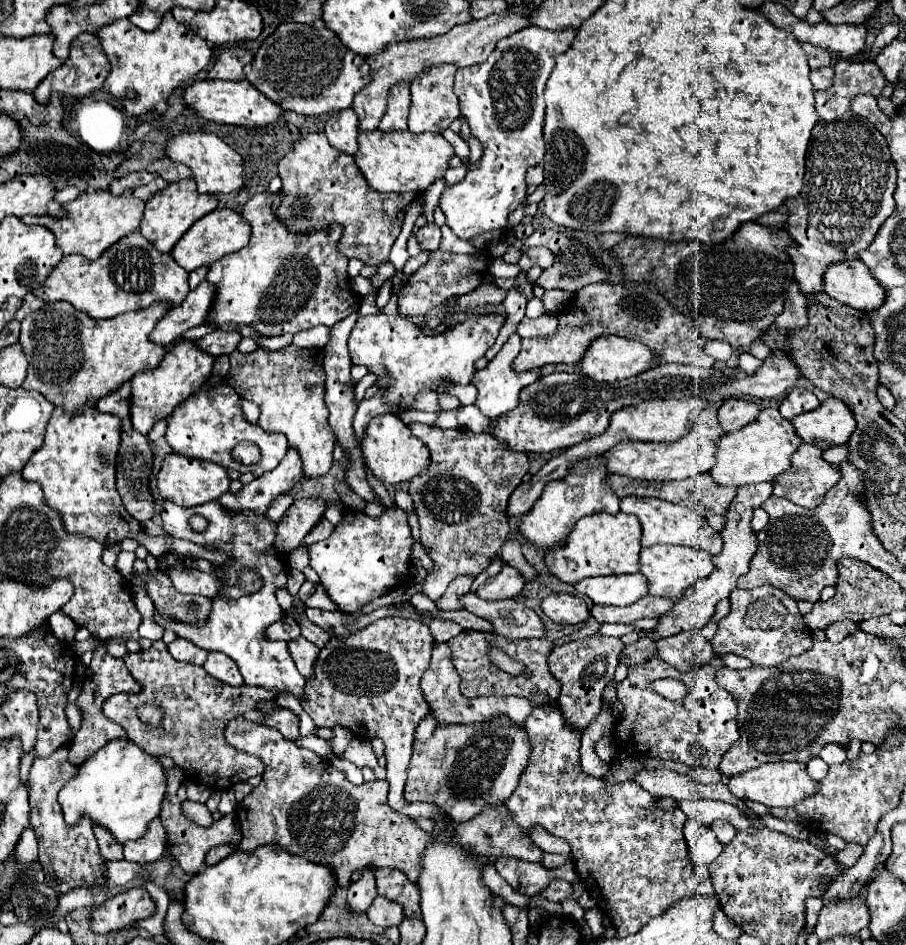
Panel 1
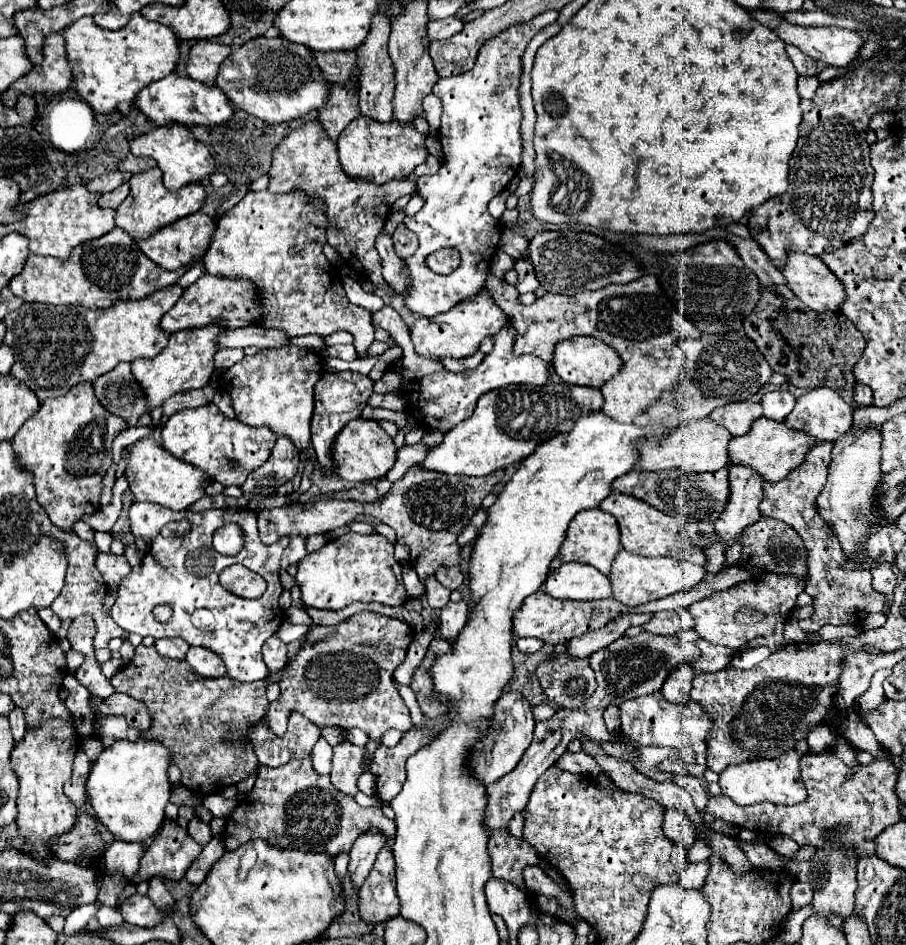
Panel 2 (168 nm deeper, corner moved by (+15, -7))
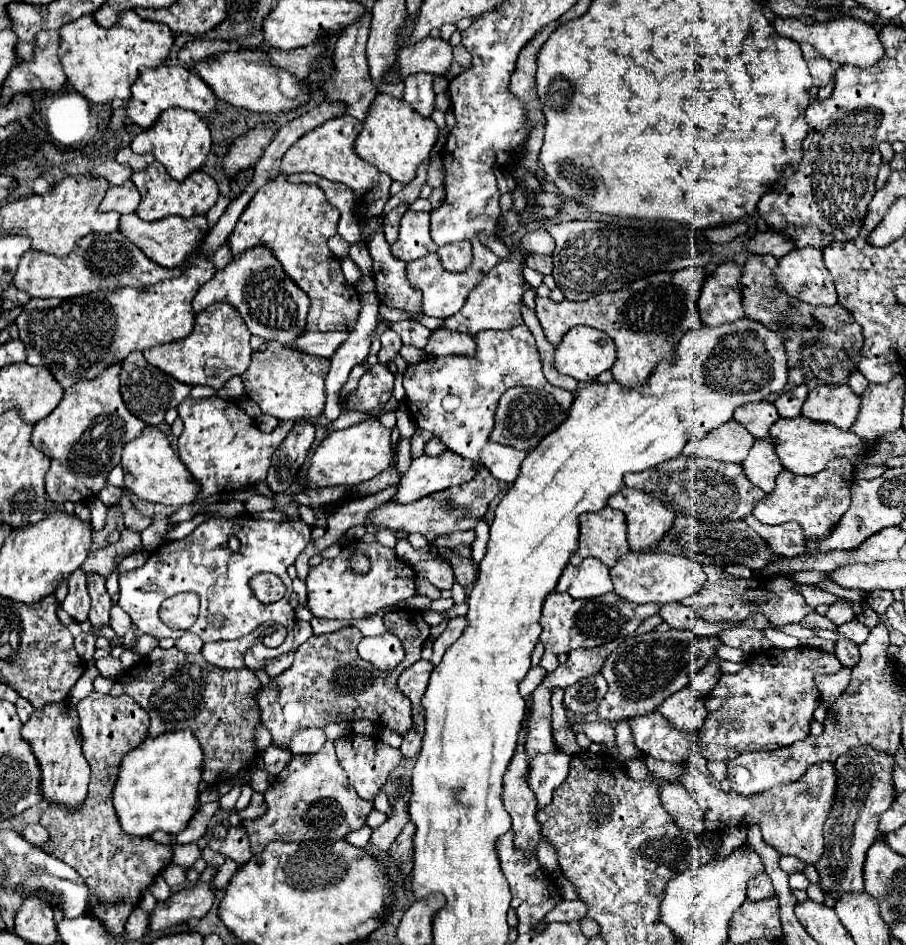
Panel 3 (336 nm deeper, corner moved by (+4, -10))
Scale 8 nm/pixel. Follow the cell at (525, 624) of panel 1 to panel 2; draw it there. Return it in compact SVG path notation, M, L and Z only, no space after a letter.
M429 576L429 580L425 582L425 590L427 590L425 596L427 596L427 602L431 604L431 608L441 610L449 602L449 590L445 586L441 586L435 576Z

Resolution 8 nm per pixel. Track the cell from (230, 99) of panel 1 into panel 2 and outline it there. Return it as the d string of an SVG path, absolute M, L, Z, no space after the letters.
M171 72L169 76L145 86L141 92L137 92L135 106L141 114L147 116L157 126L169 124L169 122L181 122L185 126L195 126L195 124L223 124L233 116L233 108L221 88L203 84L199 80L193 80L189 76L179 76Z

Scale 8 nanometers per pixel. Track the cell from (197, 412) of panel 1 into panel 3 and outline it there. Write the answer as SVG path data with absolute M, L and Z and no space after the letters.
M186 399L178 407L178 415L184 421L184 431L178 439L178 455L188 467L188 471L200 481L202 491L198 499L206 499L210 495L216 495L220 491L232 491L232 489L242 489L242 487L254 487L256 483L264 481L270 469L272 455L276 449L282 445L294 423L278 423L278 427L272 433L262 433L256 423L242 411L234 401L228 399Z

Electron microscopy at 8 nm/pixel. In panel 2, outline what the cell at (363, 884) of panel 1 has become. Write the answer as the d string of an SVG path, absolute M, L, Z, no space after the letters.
M369 828L369 832L363 832L355 840L355 844L353 844L351 852L349 852L349 856L351 856L349 872L351 872L355 888L361 888L361 884L369 876L369 872L373 868L373 862L375 862L379 850L383 848L385 840L387 840L385 834L377 832L377 828Z

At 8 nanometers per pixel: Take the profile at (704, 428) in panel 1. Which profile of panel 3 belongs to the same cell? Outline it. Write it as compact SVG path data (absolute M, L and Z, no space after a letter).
M734 419L712 429L702 439L690 439L682 451L684 457L712 457L724 463L742 463L754 445L754 437Z

